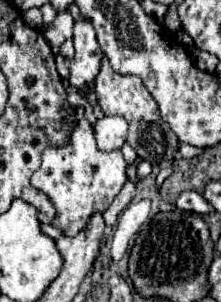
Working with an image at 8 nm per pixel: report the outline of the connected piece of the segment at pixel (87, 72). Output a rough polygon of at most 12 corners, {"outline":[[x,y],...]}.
{"outline":[[89,18],[75,22],[73,86],[89,84],[99,74],[103,52]]}

